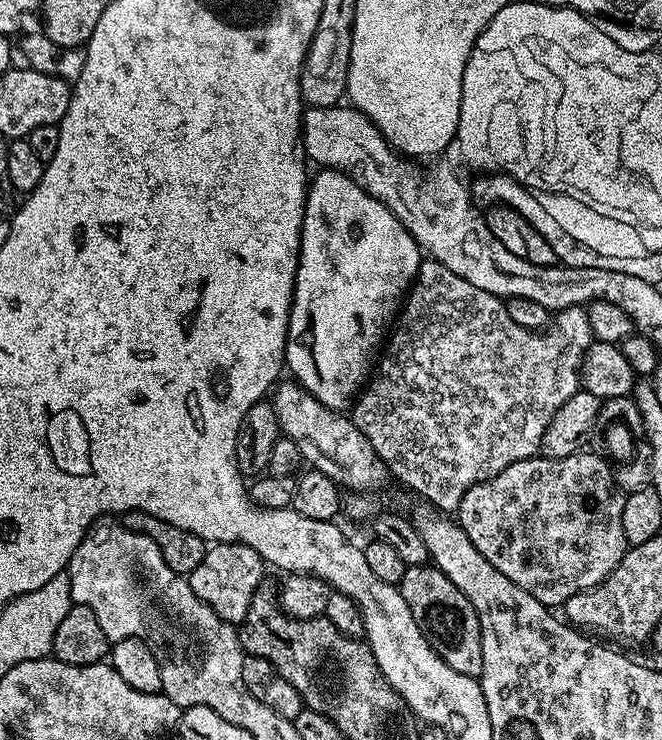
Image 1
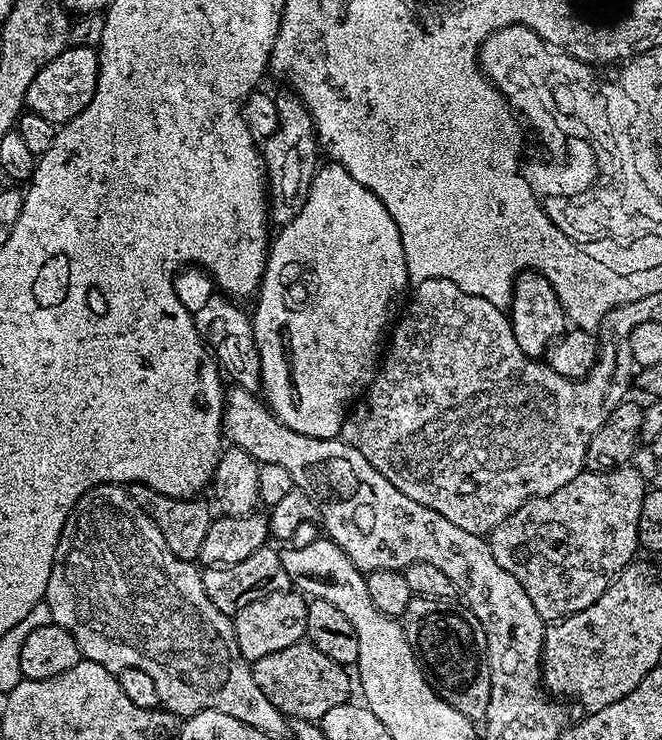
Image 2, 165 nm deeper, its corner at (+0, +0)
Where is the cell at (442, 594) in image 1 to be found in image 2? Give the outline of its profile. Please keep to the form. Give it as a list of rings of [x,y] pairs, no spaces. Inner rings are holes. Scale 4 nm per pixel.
[[[413,596],[411,602],[406,606],[402,623],[412,651],[422,661],[427,679],[440,693],[441,700],[452,704],[459,712],[465,712],[474,722],[483,721],[490,698],[490,674],[484,650],[484,631],[478,618],[474,618],[472,611],[455,599],[435,600],[425,596]]]

